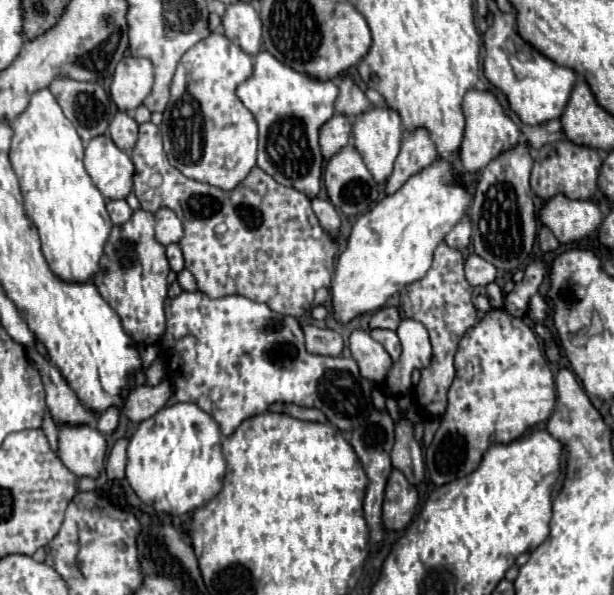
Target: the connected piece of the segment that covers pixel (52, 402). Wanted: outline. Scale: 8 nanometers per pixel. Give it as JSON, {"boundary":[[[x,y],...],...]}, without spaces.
{"boundary":[[[32,348],[26,350],[26,354],[30,356],[30,362],[34,364],[34,368],[38,368],[38,372],[42,376],[42,384],[46,390],[46,404],[58,426],[88,424],[88,422],[96,420],[96,416],[80,404],[78,396],[66,384],[66,380],[62,378],[62,374],[58,372],[56,366],[52,366],[42,354],[38,354]]]}

